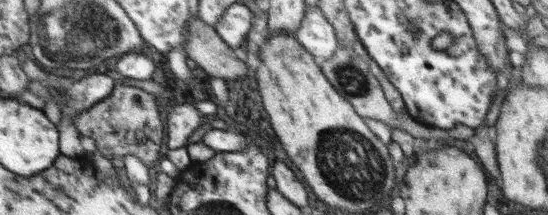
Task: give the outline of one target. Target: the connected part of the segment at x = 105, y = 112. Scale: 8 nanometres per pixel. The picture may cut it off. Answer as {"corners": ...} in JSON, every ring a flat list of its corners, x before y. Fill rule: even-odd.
{"corners":[[119,82,112,93,91,108,82,110,75,118,76,127,83,137,92,138,96,142,97,149,107,159,113,156,134,154,145,161,147,168,158,168,157,160,161,156,161,144,165,136,165,124,161,132,161,112,159,104,149,92,126,86]]}

